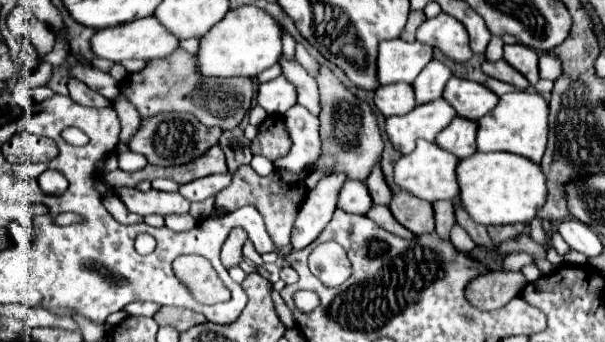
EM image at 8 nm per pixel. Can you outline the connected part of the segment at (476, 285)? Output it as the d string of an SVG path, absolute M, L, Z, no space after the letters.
M488 271L484 275L474 277L466 285L464 293L470 305L474 305L480 311L488 311L502 307L502 301L510 301L526 283L527 280L520 271Z

